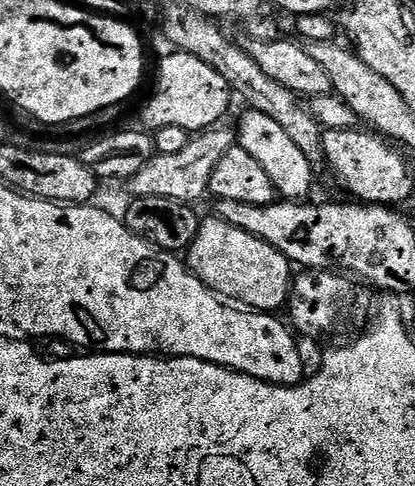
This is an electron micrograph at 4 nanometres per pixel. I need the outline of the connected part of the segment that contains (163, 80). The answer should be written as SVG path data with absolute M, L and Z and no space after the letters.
M173 49L170 52L157 71L157 88L145 107L144 126L156 132L167 125L179 125L179 129L187 129L190 133L216 128L228 113L229 102L235 99L228 81L211 69L207 61L199 61L199 57L186 51Z

